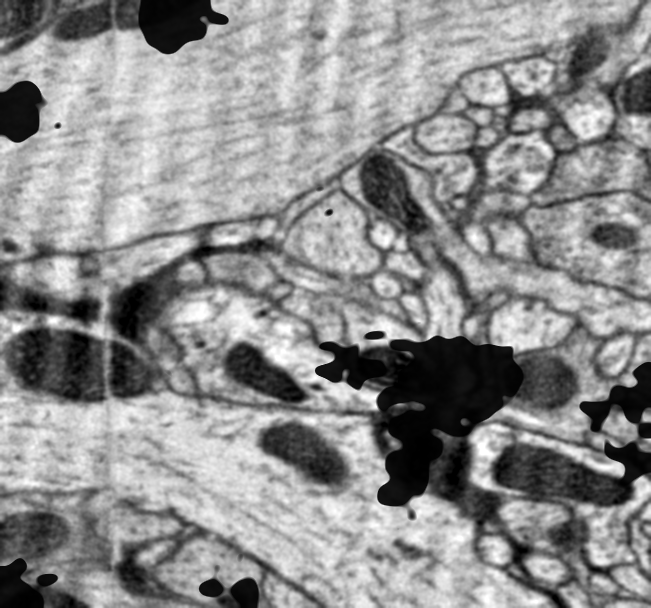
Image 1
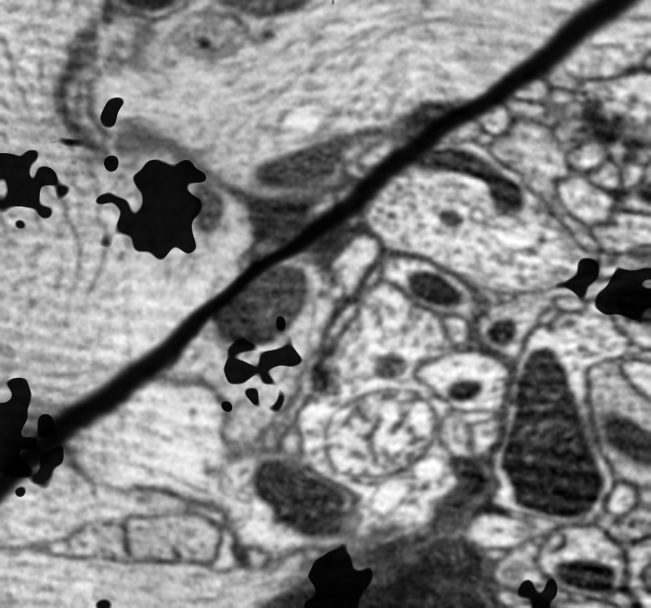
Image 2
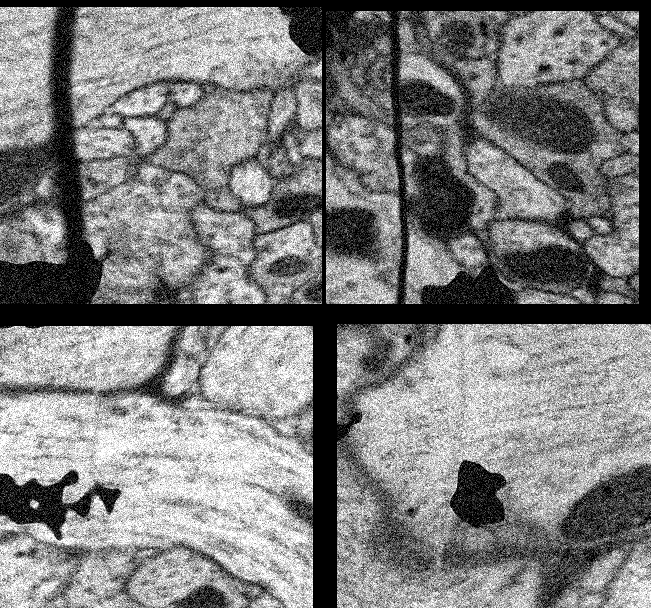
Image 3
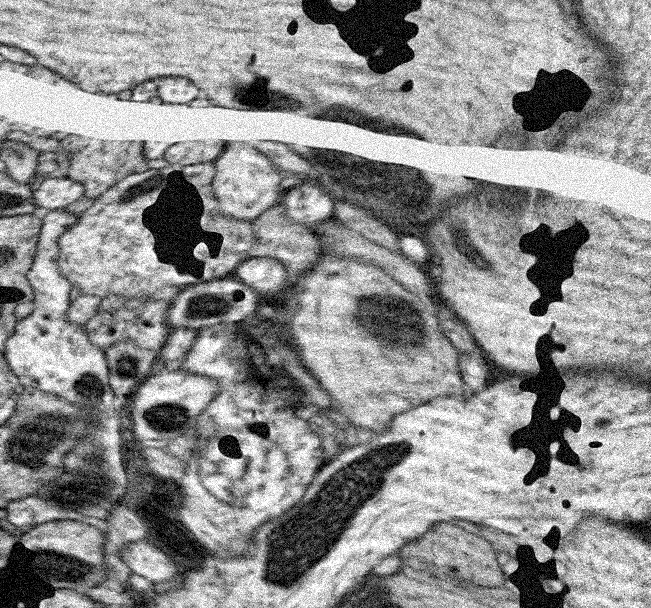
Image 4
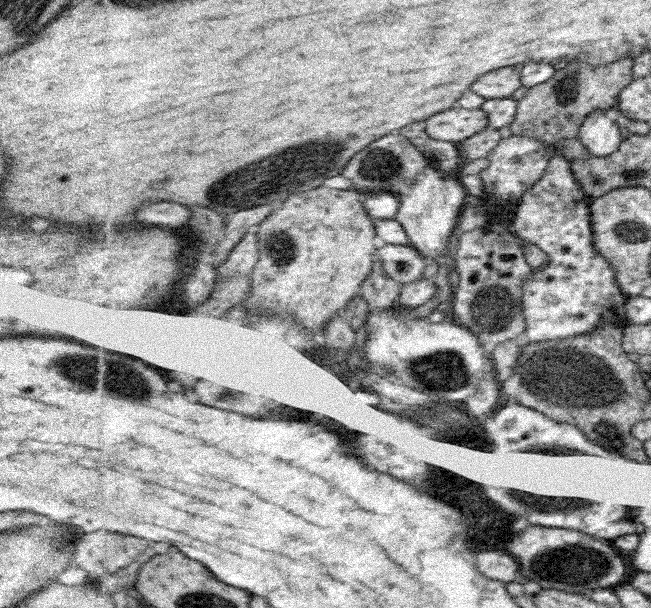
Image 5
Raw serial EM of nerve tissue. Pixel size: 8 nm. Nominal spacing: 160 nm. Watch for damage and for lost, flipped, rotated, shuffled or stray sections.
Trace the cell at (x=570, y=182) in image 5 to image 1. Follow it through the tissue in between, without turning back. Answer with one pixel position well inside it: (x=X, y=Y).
(x=521, y=326)

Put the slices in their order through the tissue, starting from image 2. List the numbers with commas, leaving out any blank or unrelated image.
2, 4, 3, 5, 1

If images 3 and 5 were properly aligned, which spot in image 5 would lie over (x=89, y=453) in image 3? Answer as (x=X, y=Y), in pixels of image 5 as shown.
(x=96, y=425)

